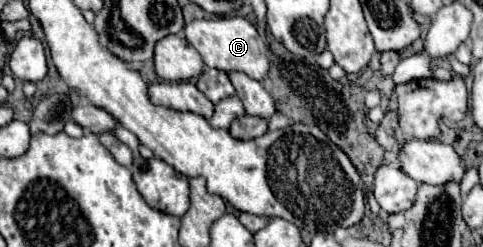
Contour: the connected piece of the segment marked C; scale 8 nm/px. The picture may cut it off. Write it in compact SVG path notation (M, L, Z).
M217 16L217 18L201 18L185 24L185 38L187 42L201 54L203 62L209 68L217 68L223 72L239 70L247 76L253 76L255 80L263 80L269 72L269 58L267 58L267 46L259 38L255 26L245 20L243 16Z

